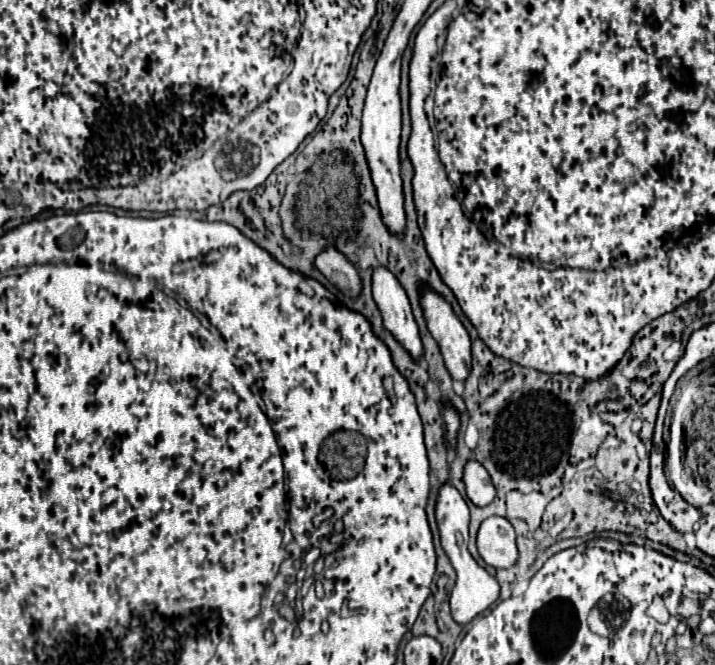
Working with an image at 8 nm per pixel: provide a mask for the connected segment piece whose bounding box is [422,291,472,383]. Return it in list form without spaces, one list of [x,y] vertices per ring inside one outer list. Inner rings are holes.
[[[432,291],[422,293],[424,317],[430,333],[440,345],[446,369],[454,381],[466,383],[472,369],[470,335],[454,315],[450,303]]]

